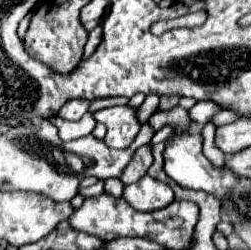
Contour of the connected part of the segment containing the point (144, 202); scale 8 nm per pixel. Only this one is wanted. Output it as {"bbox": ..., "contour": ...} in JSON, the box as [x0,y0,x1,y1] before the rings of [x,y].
{"bbox":[124,175,174,211],"contour":[[[144,175],[138,183],[124,189],[124,199],[136,211],[156,211],[170,205],[174,201],[174,193],[166,183]]]}

